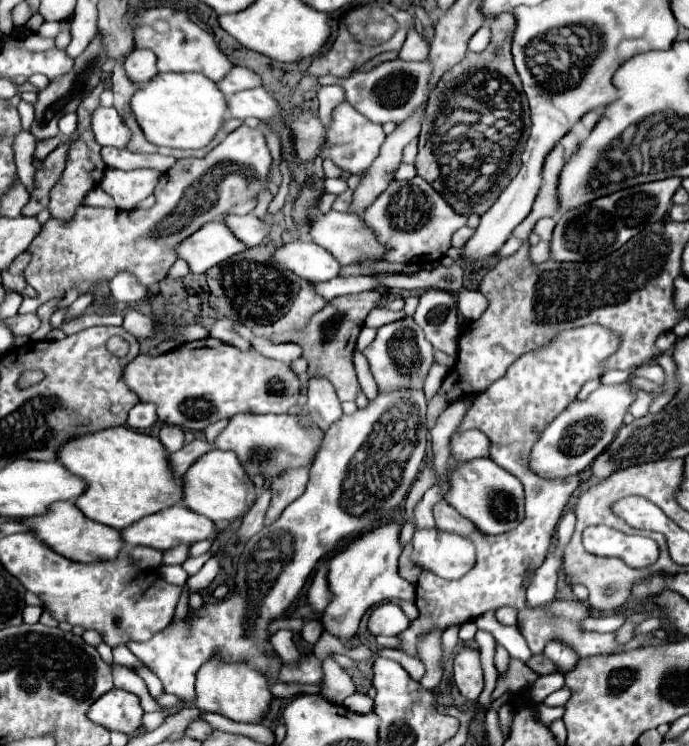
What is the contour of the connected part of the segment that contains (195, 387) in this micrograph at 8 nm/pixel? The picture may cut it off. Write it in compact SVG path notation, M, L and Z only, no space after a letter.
M212 337L184 343L158 357L138 355L126 365L124 381L140 397L140 401L150 401L158 407L158 421L192 431L204 431L208 425L220 419L230 419L238 413L288 413L300 397L300 377L292 371L290 363L264 357L256 349L240 351L234 345L220 343Z

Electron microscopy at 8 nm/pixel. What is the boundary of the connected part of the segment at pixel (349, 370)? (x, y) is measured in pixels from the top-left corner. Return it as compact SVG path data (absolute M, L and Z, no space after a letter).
M378 289L358 293L358 297L336 297L328 301L326 307L320 309L302 331L290 333L288 337L304 347L304 355L308 359L308 373L324 375L334 385L340 401L354 401L356 393L360 391L354 365L352 365L352 353L356 349L356 337L364 327L364 319L370 313L370 309L376 307L380 297L382 293Z

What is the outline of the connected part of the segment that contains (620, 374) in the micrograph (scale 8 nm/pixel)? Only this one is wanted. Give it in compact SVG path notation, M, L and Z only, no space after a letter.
M626 369L626 371L608 371L602 375L602 383L604 385L610 385L610 383L622 383L622 381L630 381L632 377L632 369Z

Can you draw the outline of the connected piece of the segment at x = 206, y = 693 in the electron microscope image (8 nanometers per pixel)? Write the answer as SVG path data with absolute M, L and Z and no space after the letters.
M214 655L198 671L196 701L194 701L198 709L220 713L234 721L254 723L264 719L270 701L272 701L272 693L268 689L268 679L248 663L226 663L224 659L220 661L220 657Z

